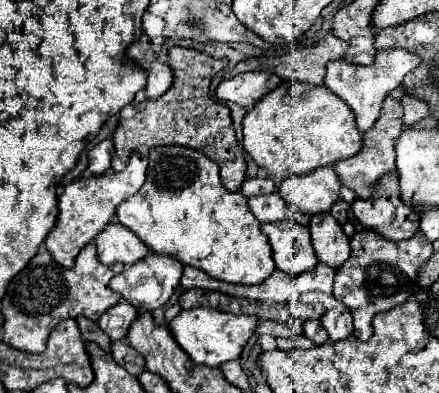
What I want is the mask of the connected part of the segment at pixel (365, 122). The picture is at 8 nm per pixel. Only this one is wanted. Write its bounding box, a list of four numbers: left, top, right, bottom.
[324,49,420,133]

